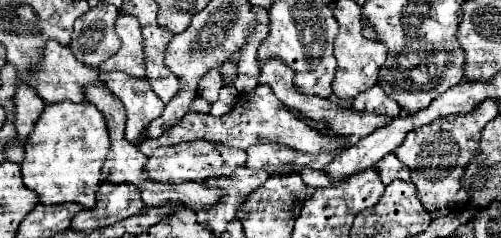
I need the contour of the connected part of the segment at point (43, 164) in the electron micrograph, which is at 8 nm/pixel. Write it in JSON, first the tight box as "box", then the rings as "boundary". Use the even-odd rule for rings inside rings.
{"box":[20,104,110,208],"boundary":[[[48,104],[34,122],[34,130],[26,138],[26,156],[20,164],[22,182],[40,196],[42,204],[78,202],[86,208],[92,208],[100,186],[100,170],[108,150],[110,138],[106,122],[94,104]]]}

